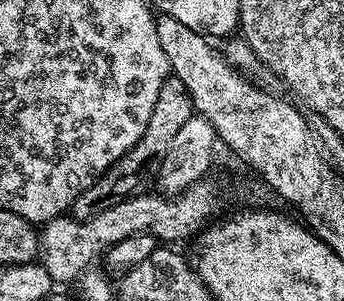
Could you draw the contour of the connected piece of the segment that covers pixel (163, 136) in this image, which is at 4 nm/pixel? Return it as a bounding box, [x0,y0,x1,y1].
[70,75,194,221]

